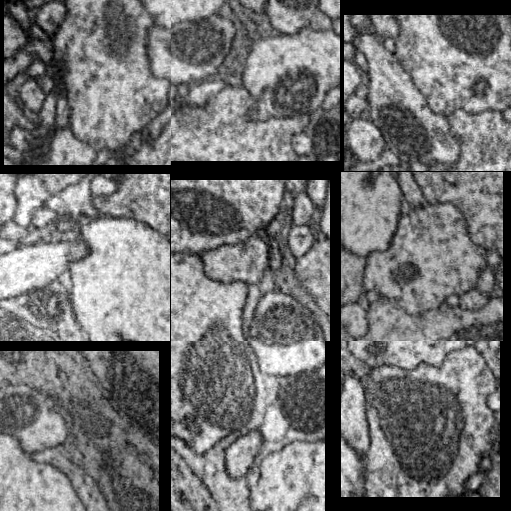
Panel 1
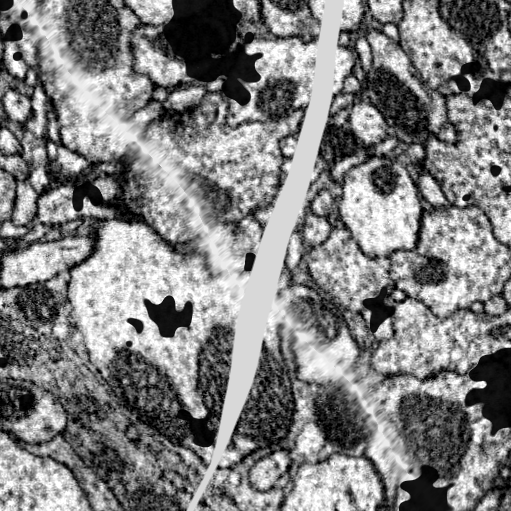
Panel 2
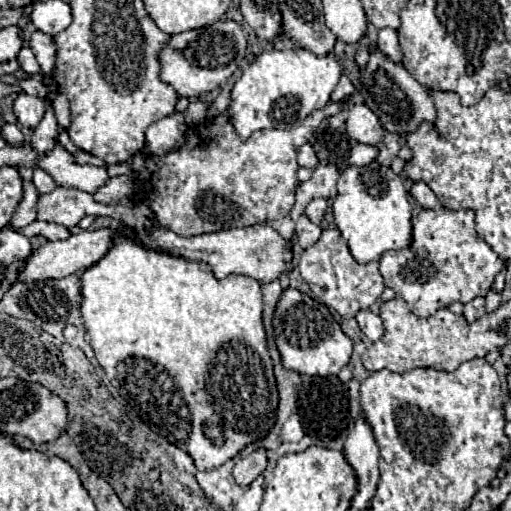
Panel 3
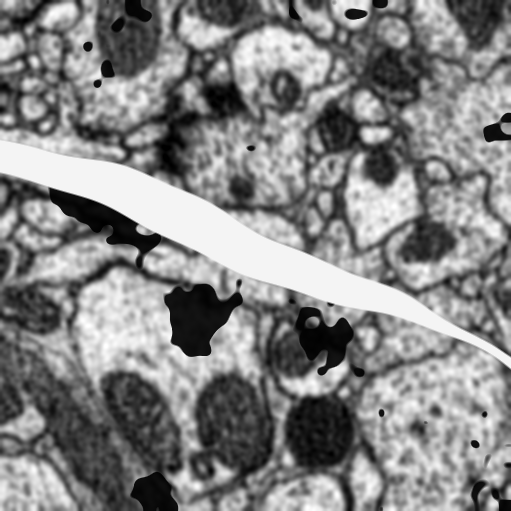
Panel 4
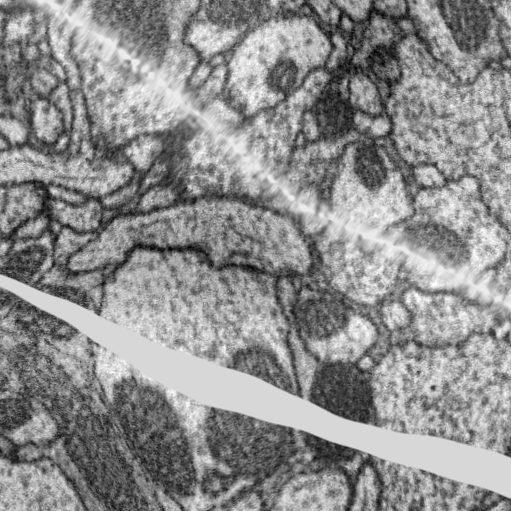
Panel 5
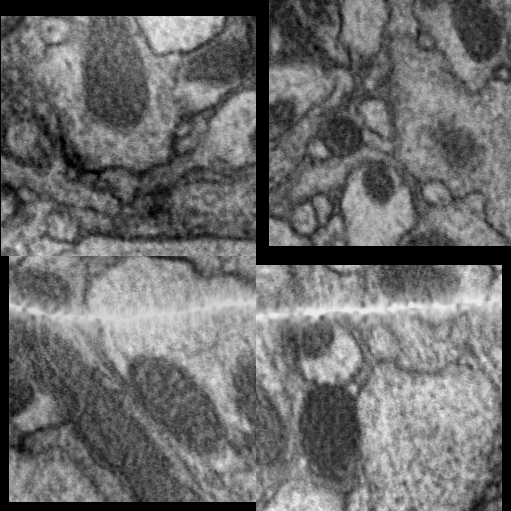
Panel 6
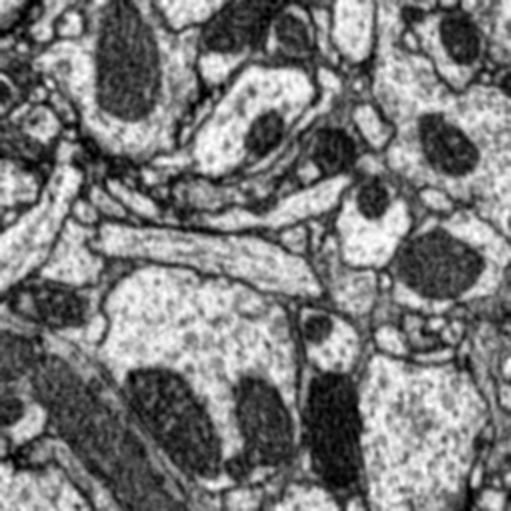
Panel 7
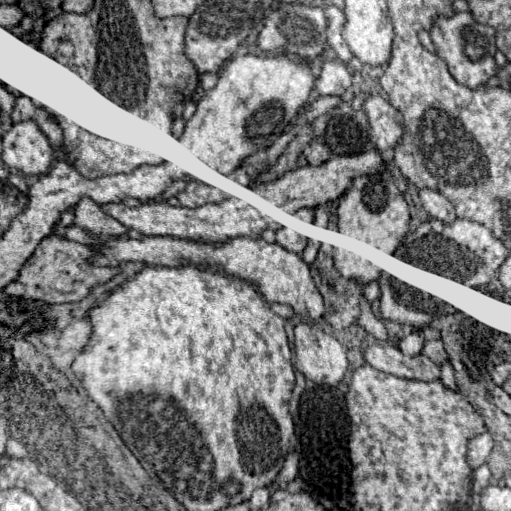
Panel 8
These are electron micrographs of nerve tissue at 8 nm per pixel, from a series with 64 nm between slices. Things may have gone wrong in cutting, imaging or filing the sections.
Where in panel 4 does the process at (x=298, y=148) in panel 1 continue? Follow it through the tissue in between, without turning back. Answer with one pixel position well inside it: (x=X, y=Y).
(x=317, y=145)

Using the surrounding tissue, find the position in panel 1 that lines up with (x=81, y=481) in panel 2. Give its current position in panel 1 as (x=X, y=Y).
(x=75, y=488)

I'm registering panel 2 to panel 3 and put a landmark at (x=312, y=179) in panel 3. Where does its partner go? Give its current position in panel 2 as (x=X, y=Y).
(x=317, y=177)

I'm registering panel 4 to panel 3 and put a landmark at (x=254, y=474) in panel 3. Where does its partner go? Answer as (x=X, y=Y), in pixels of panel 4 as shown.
(x=241, y=502)

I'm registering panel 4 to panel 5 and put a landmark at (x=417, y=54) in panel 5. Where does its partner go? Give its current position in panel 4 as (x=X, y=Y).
(x=425, y=56)

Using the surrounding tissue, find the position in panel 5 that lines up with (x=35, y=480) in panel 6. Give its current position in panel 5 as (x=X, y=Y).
(x=26, y=491)

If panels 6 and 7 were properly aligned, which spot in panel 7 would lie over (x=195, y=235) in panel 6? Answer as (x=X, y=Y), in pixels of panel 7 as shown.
(x=199, y=228)

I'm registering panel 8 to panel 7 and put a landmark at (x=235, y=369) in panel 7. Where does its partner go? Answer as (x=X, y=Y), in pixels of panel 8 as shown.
(x=231, y=381)

